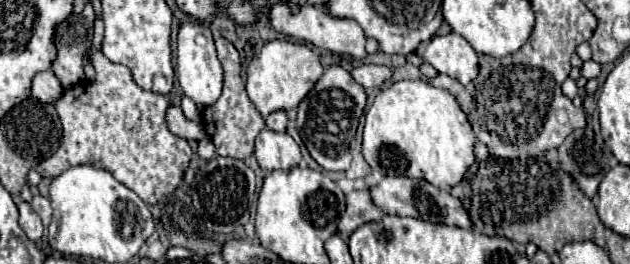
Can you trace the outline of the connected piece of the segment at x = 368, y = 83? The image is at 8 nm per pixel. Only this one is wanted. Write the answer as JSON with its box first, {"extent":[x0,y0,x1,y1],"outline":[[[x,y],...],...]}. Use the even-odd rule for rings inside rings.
{"extent":[351,64,391,90],"outline":[[[363,64],[363,66],[353,68],[351,76],[353,76],[355,82],[359,82],[365,90],[373,90],[373,88],[379,88],[379,86],[391,76],[391,70],[389,70],[387,66]]]}

